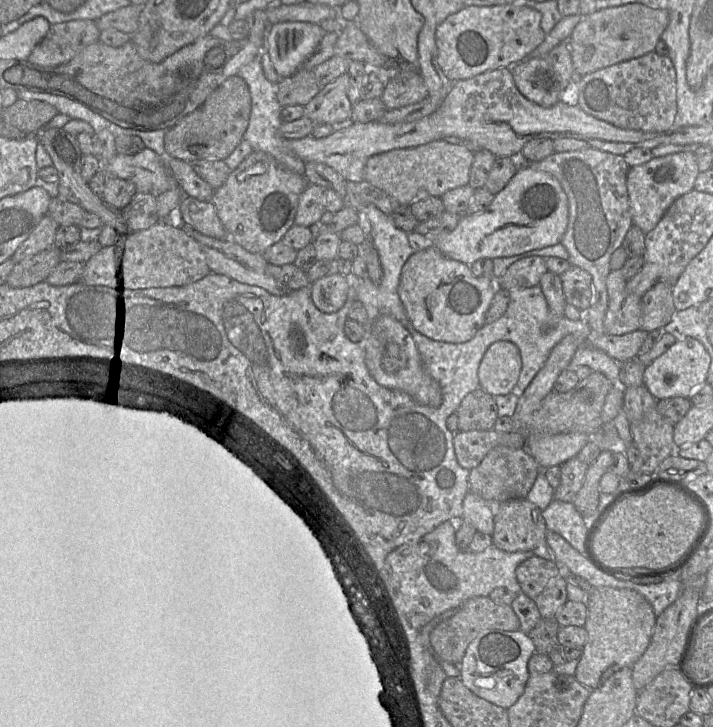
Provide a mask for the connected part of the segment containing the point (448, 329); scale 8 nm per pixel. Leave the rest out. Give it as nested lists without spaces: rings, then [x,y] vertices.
[[[429,247],[415,251],[404,264],[399,283],[399,297],[412,328],[433,340],[463,343],[473,338],[485,324],[485,313],[497,288],[492,277],[476,277],[472,274],[470,265],[450,259],[435,247]]]

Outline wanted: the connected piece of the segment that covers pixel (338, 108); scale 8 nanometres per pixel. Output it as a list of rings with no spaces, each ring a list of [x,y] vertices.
[[[344,73],[324,86],[305,107],[305,117],[318,124],[348,124],[353,105],[348,99],[349,75]]]

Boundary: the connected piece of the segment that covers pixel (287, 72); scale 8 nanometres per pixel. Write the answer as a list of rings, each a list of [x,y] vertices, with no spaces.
[[[301,21],[275,23],[264,31],[264,43],[277,74],[287,78],[294,74],[320,43],[325,32],[317,24]]]

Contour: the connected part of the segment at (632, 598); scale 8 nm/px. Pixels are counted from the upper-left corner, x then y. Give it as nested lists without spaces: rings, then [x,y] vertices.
[[[576,578],[576,583],[587,592],[584,624],[587,641],[582,647],[574,677],[587,688],[595,689],[616,671],[632,667],[642,656],[649,646],[657,616],[645,597],[635,590],[593,587],[580,578]]]

